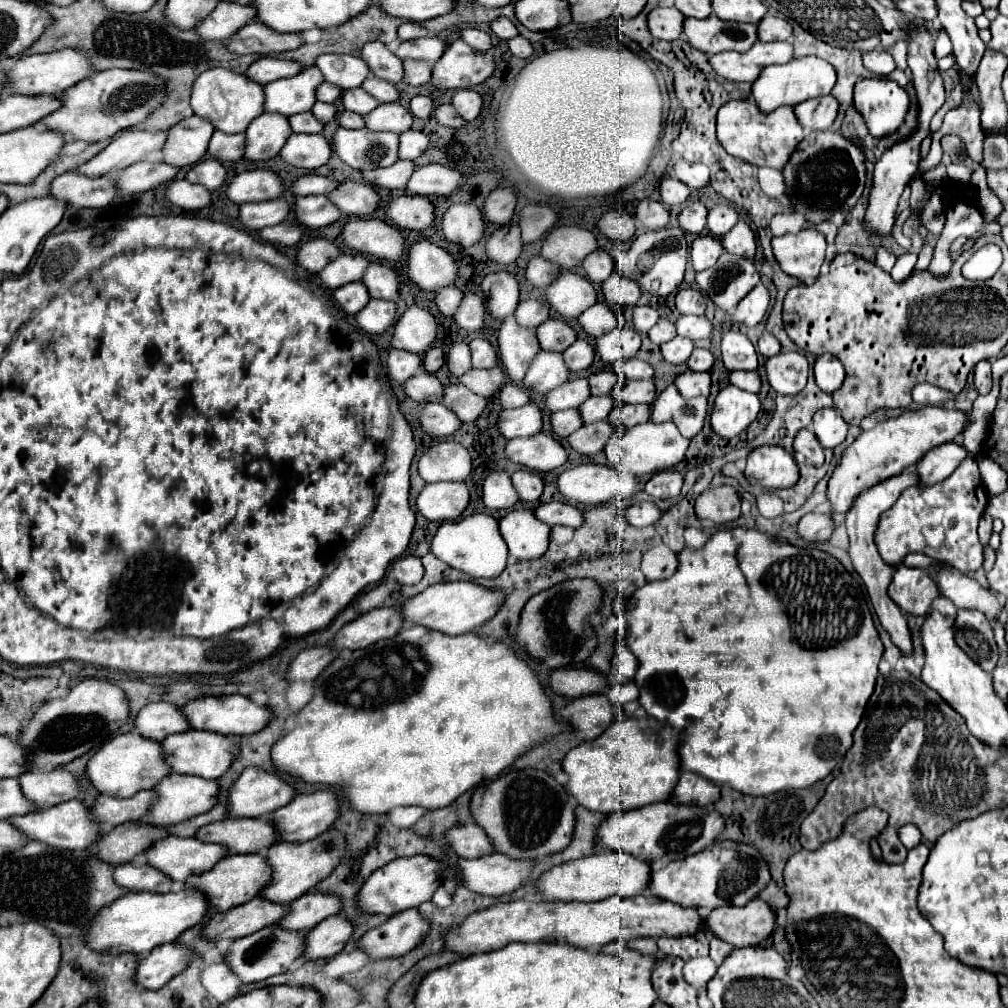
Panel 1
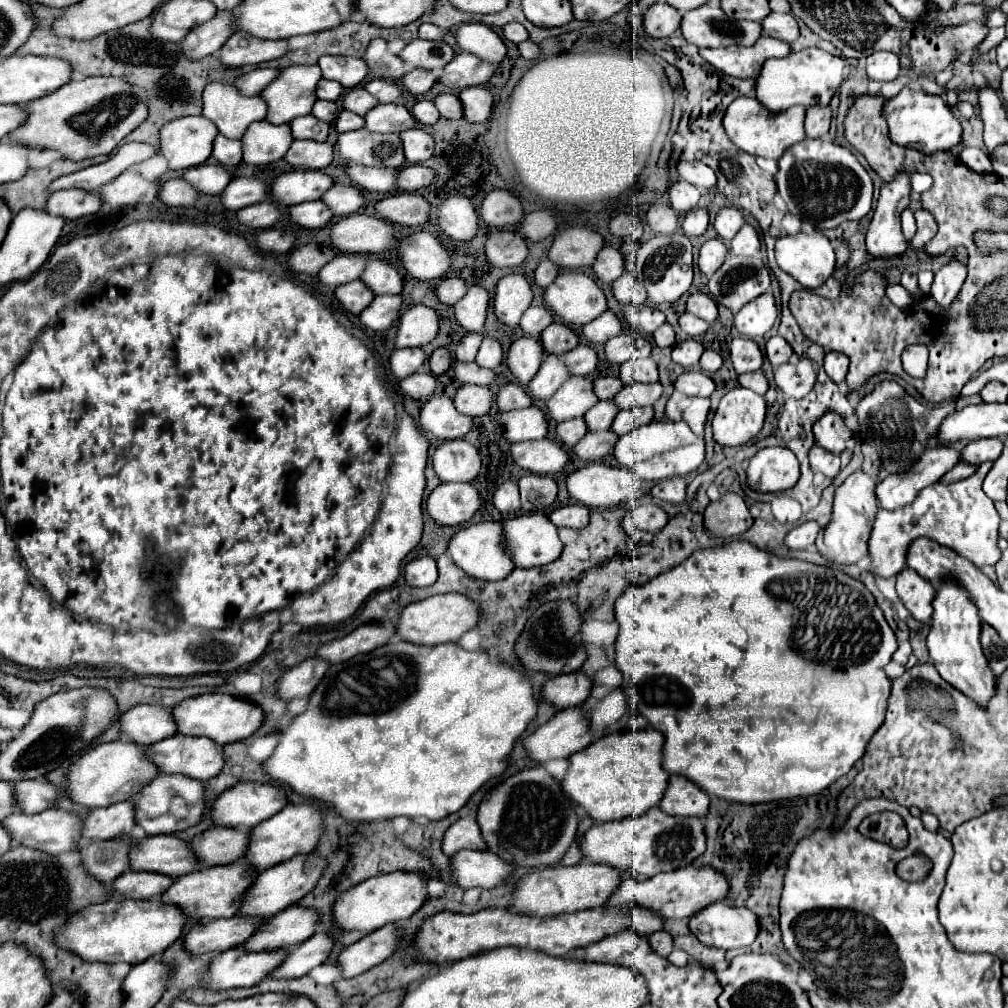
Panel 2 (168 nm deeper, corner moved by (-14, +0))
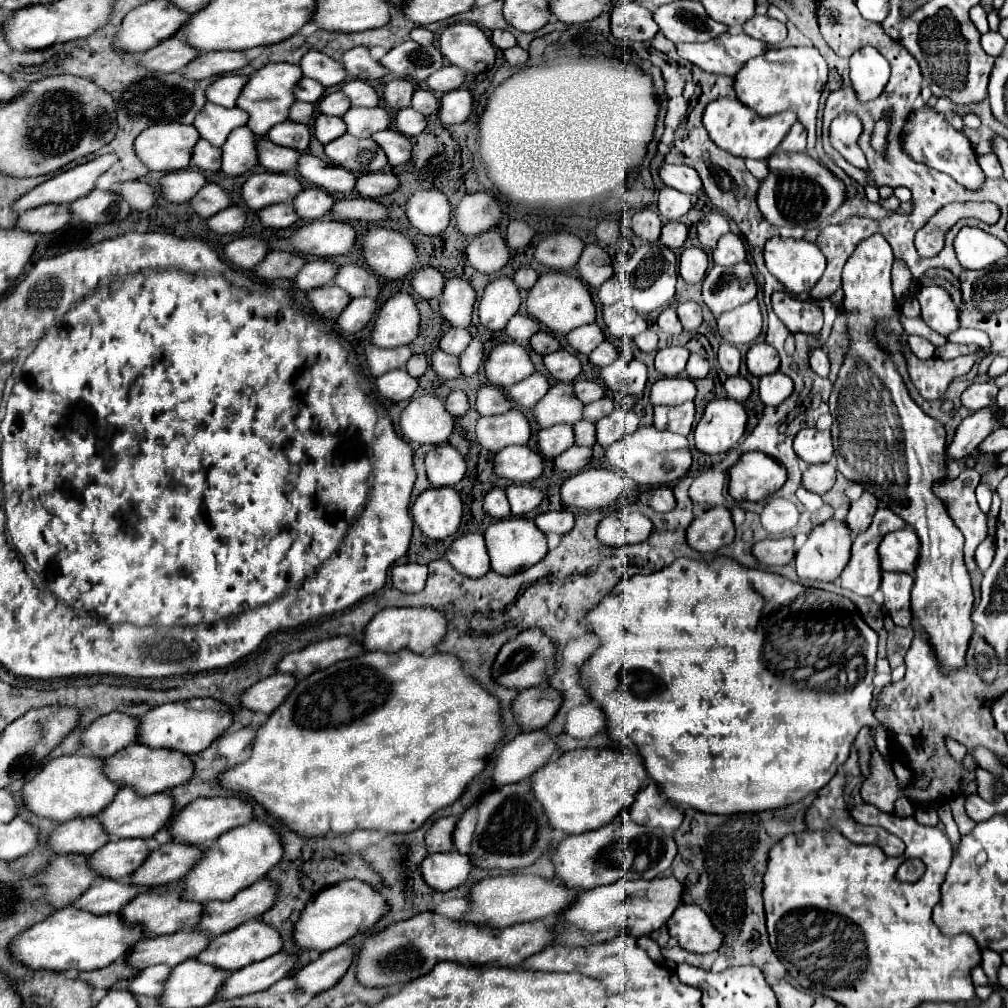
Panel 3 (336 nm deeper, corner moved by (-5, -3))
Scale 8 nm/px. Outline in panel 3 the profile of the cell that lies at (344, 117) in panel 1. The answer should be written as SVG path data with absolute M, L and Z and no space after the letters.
M318 114L316 124L314 124L314 134L322 144L328 144L330 140L340 138L344 132L346 132L346 124L344 124L342 118Z

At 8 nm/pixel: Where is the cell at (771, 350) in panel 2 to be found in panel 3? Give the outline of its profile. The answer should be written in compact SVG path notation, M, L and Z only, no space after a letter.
M762 342L762 344L754 344L748 354L746 354L746 364L748 364L748 370L754 374L754 376L766 376L766 374L772 374L778 370L780 366L780 356L778 352L774 352L774 348L770 348L770 344Z

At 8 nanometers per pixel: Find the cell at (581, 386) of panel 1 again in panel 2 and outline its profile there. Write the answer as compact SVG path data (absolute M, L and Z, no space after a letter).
M573 375L547 401L547 411L557 423L561 423L567 419L583 417L597 401L599 399L593 393L591 379Z

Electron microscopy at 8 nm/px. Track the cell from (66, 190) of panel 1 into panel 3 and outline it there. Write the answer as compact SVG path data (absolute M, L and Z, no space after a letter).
M42 204L38 208L32 208L24 214L20 214L16 228L38 232L38 234L50 234L60 230L72 220L70 206L68 204Z

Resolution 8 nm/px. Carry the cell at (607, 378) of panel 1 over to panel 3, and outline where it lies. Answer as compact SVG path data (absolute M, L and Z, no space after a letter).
M584 380L584 382L574 382L574 394L584 402L590 404L594 400L600 400L604 396L604 388L598 382Z

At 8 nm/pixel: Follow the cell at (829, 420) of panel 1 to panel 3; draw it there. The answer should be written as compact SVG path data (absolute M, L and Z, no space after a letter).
M804 428L794 438L794 450L806 464L822 464L832 456L832 434L830 430Z

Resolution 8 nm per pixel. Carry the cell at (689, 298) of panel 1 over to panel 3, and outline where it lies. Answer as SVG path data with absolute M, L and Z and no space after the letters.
M682 302L676 306L684 330L696 330L702 324L702 310L698 302Z

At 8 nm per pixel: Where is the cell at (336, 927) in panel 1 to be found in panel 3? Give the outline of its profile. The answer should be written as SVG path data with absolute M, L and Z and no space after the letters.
M278 952L266 960L260 960L246 968L230 972L222 990L216 996L216 1000L262 992L262 990L270 988L272 984L276 984L278 980L282 980L284 976L288 976L294 970L296 962L298 962L298 958L294 954Z

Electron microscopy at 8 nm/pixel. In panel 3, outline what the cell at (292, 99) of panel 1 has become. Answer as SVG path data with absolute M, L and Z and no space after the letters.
M266 64L254 76L250 76L250 80L244 86L242 96L238 98L238 104L236 106L242 108L242 110L246 110L250 114L250 120L248 120L246 126L254 134L264 136L272 126L288 120L290 108L296 102L294 88L302 80L302 76L304 76L302 74L302 68L300 66L294 66L294 64Z

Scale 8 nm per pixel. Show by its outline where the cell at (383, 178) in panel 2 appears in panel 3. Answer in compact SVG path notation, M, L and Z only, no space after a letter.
M302 154L298 172L308 182L328 190L328 192L342 192L342 194L356 194L354 192L354 180L358 180L352 172L344 172L344 168L338 168L334 164L328 164L312 154Z

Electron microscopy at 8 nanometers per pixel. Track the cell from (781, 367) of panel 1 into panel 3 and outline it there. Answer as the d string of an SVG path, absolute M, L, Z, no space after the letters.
M774 372L760 378L760 400L766 406L782 404L792 394L792 390L794 390L794 382L790 380L790 376L782 372Z

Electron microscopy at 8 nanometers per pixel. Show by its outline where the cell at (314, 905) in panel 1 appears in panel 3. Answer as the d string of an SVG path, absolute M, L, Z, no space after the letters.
M250 920L250 922L244 922L242 926L226 932L226 934L216 936L210 942L210 946L196 956L196 960L212 964L212 966L228 970L228 972L234 972L234 970L244 968L248 964L260 962L280 950L282 950L282 938L278 936L278 932L274 932L274 928L270 928L270 924L262 924L262 920Z

